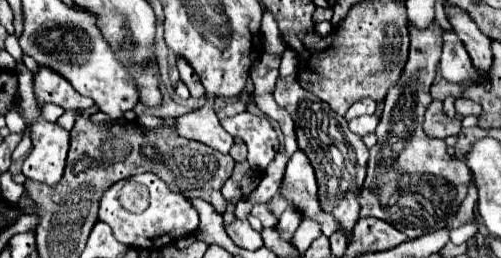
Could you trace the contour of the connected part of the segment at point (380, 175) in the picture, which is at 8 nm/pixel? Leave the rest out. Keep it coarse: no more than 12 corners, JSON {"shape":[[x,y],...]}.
{"shape":[[441,26],[387,90],[359,218],[439,230],[471,170],[423,130]]}

